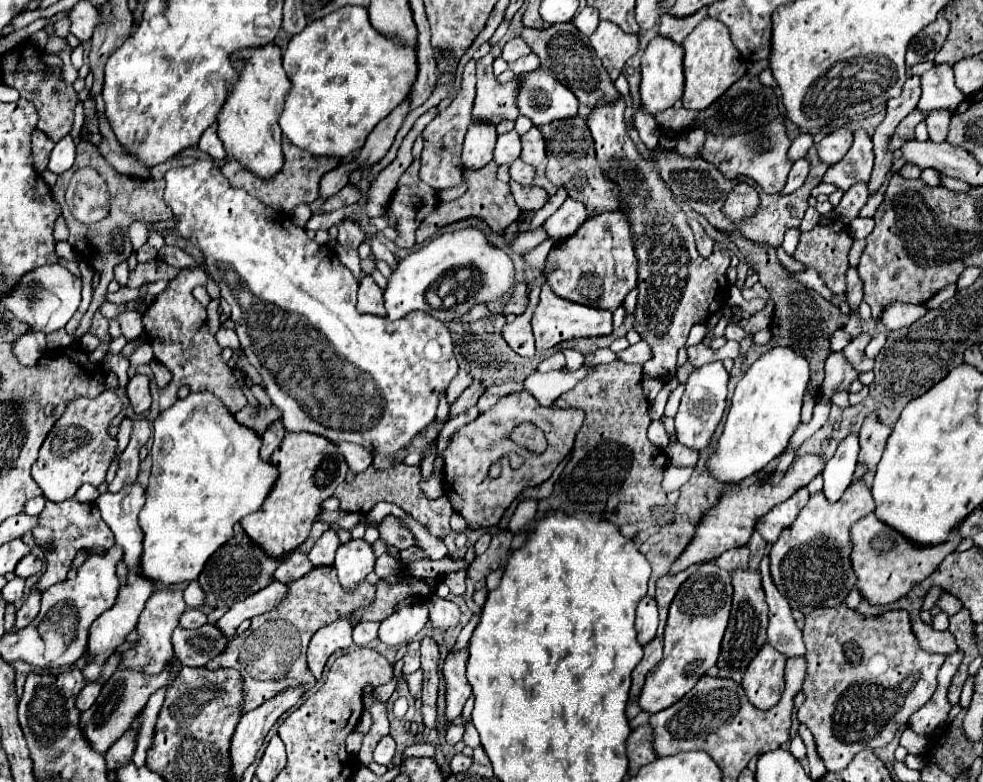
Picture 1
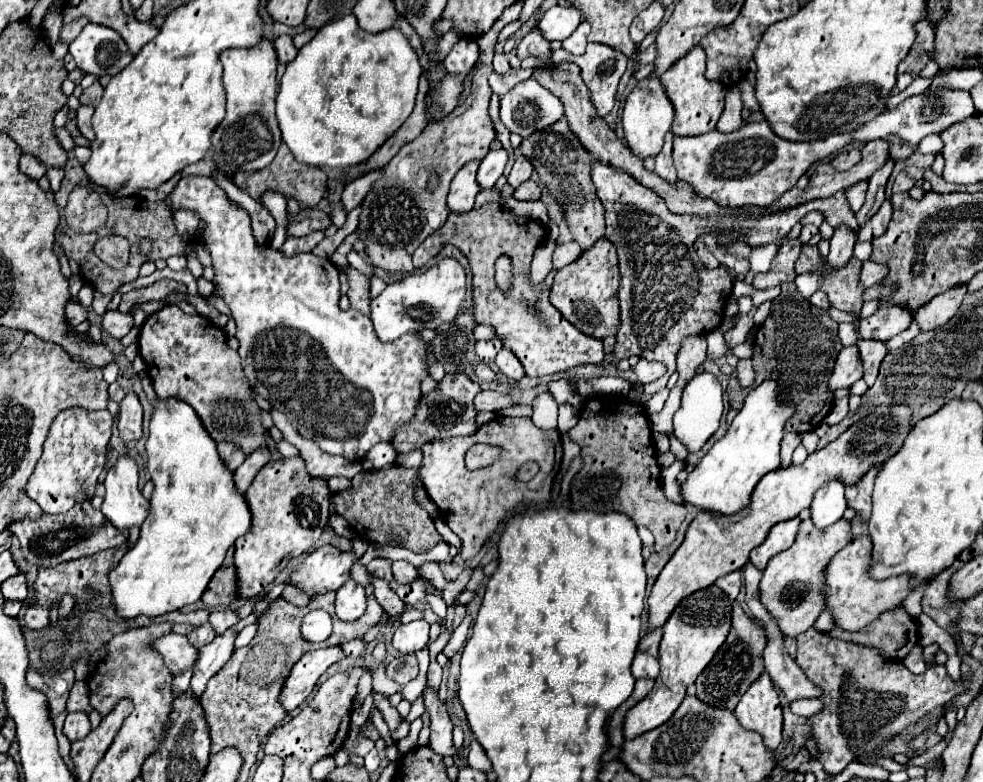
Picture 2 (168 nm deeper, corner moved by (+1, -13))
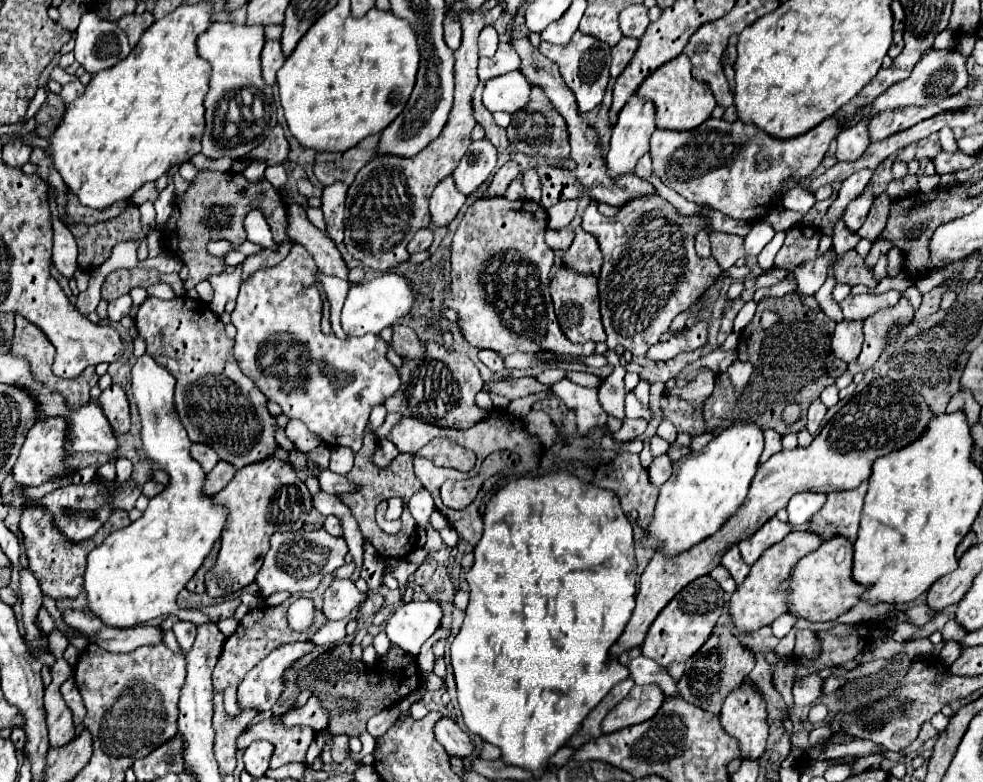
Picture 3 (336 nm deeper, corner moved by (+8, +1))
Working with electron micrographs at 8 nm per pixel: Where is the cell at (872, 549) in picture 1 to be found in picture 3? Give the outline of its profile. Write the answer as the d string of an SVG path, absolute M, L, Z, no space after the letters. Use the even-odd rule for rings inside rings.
M831 538L823 542L815 552L803 556L791 576L789 612L807 618L811 622L831 622L861 602L863 586L851 578L853 570L853 542L847 538Z

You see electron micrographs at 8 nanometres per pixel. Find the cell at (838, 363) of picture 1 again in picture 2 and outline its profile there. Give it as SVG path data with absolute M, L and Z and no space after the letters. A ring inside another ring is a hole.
M844 346L838 354L834 372L830 376L830 390L838 388L850 388L856 380L860 380L864 374L862 360L856 346Z

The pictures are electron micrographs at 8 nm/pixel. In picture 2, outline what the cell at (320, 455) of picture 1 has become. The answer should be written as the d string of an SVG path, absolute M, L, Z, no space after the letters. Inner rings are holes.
M300 456L282 458L278 462L270 460L256 474L250 488L246 490L252 526L234 544L234 566L238 574L236 586L240 600L258 596L268 584L276 580L290 560L300 558L316 544L324 526L328 524L328 498L328 482L324 478L310 478Z

